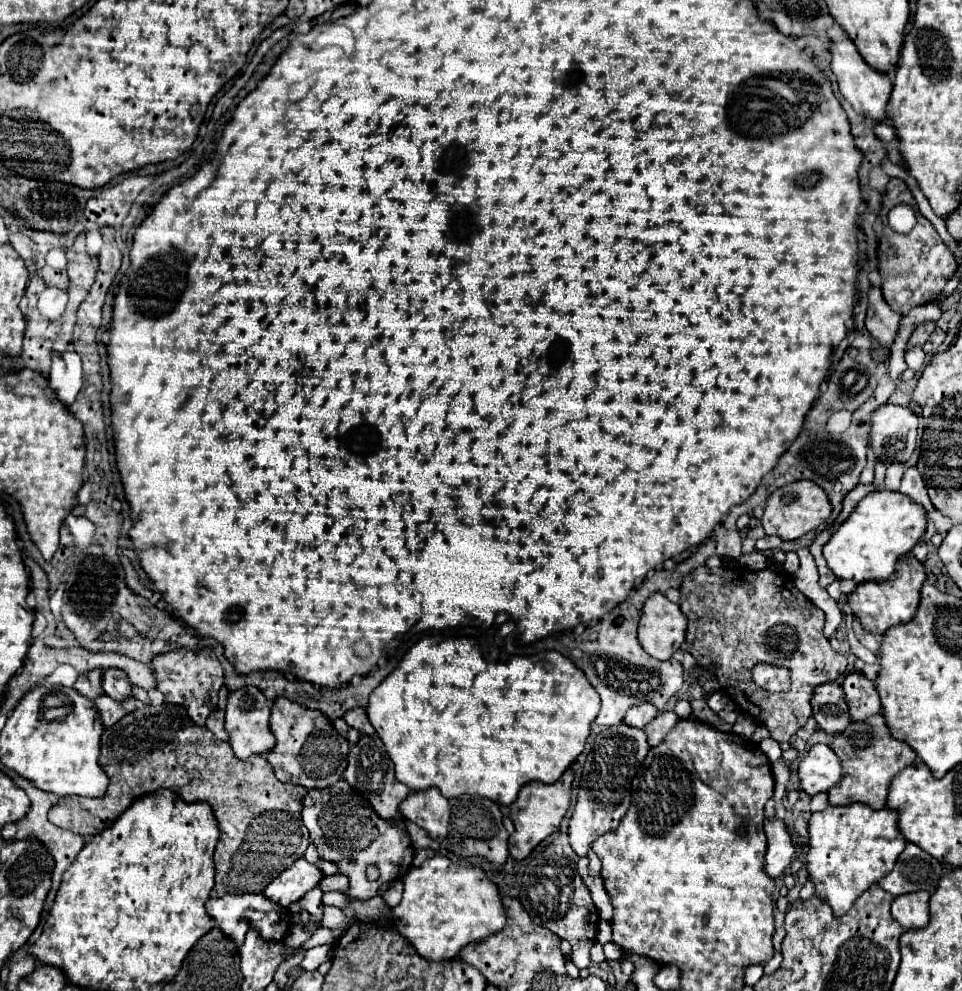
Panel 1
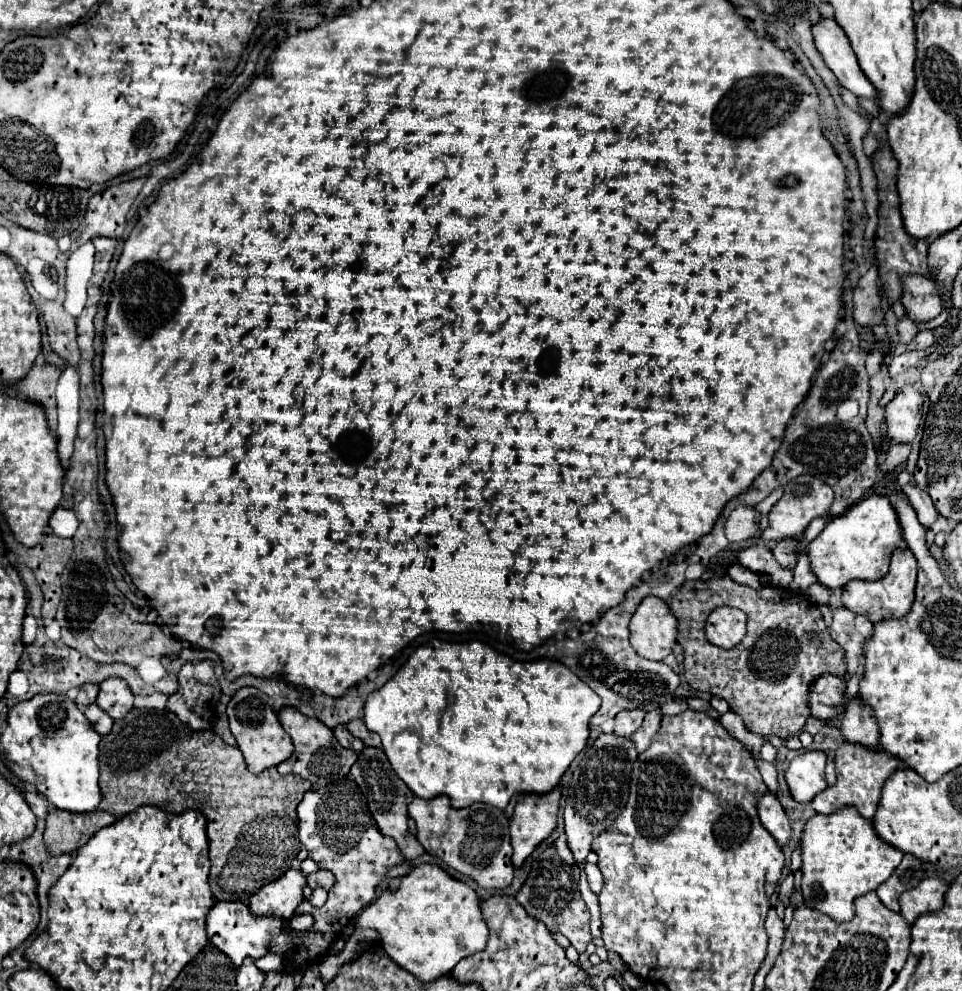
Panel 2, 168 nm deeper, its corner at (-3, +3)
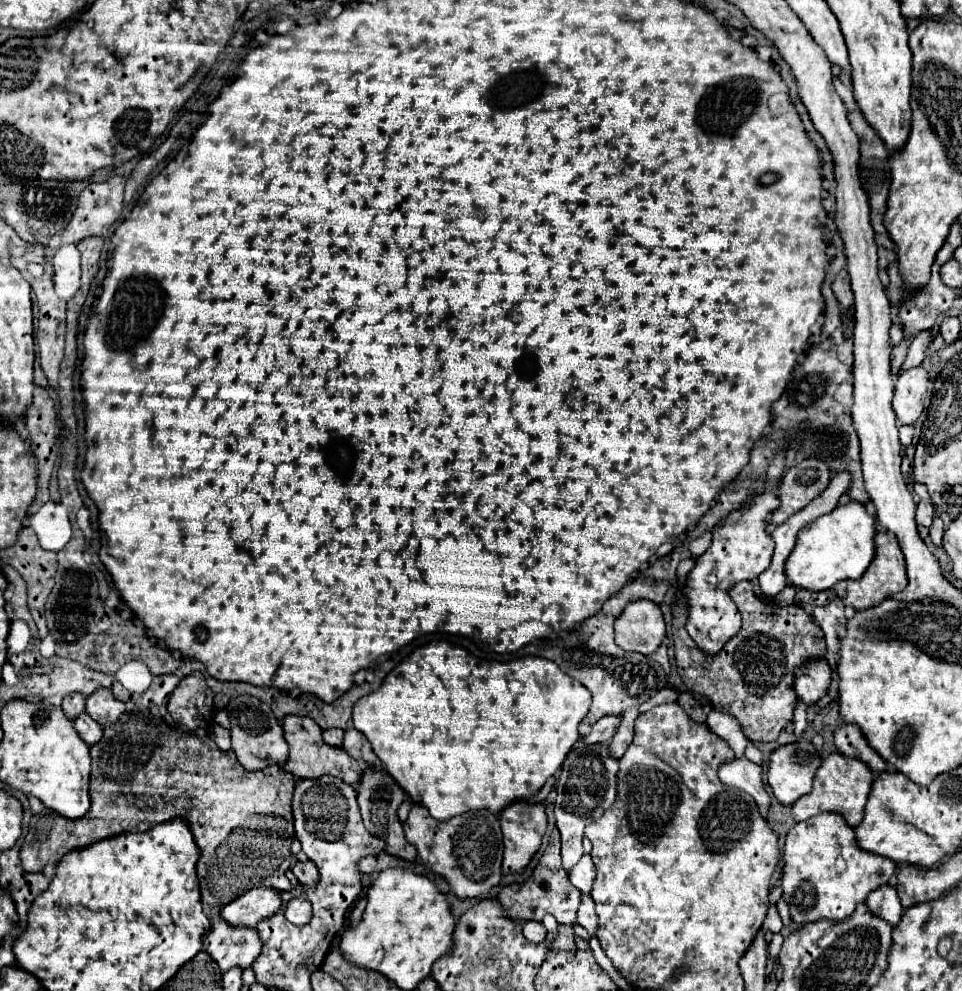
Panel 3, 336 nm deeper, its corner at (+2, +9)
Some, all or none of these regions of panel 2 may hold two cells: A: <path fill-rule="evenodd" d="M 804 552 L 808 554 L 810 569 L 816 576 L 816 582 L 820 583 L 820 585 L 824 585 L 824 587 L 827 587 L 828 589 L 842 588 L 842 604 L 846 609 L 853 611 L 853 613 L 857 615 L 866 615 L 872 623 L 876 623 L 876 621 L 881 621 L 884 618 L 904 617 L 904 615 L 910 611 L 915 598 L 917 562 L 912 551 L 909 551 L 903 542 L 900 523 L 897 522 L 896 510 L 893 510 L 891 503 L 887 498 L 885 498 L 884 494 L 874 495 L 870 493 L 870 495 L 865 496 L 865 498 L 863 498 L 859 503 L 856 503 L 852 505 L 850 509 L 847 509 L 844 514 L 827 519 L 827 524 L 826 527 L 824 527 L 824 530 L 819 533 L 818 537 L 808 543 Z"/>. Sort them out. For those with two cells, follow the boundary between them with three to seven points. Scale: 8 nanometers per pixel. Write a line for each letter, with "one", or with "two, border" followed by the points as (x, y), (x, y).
A: two, border (903, 543), (891, 553), (888, 568), (881, 577), (876, 580), (853, 579), (842, 588)

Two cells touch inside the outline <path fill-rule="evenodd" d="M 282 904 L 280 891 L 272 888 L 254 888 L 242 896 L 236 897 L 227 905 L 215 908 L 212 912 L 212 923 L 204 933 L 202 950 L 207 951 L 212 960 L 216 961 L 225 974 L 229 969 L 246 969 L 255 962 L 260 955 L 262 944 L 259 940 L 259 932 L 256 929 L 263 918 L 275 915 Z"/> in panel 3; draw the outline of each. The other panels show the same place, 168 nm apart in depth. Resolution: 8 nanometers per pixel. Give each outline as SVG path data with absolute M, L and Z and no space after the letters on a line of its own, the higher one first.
M254 888L219 907L223 920L234 926L256 928L263 918L275 915L282 904L280 891L272 888Z
M219 908L212 912L212 921L204 933L202 950L209 953L223 974L232 968L252 966L262 949L257 929L228 924Z

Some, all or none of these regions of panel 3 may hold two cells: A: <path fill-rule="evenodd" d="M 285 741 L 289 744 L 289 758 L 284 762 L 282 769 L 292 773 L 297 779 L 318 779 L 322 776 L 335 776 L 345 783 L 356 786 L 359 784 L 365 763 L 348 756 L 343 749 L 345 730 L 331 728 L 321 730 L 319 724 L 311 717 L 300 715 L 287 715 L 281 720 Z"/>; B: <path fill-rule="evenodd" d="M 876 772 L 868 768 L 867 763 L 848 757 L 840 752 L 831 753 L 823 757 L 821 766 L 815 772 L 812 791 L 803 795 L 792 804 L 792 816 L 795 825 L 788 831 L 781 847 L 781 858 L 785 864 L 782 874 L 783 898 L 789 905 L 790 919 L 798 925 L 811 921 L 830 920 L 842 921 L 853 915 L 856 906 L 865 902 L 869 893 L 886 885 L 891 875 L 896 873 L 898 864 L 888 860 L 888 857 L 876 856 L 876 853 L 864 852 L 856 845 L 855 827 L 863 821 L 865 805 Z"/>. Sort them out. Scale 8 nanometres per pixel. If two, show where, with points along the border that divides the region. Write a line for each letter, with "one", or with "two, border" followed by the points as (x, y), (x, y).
A: two, border (323, 730), (321, 736), (325, 742), (336, 747), (341, 746)
B: two, border (795, 822), (804, 820), (821, 811), (831, 811), (837, 812), (854, 827)

